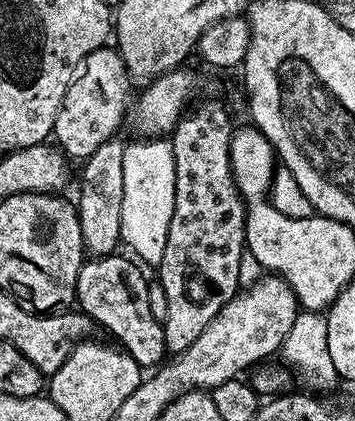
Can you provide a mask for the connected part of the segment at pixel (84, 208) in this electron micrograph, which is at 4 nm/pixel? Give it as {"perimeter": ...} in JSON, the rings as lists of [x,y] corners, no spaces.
{"perimeter":[[[113,139],[102,143],[98,151],[94,151],[89,157],[83,158],[84,170],[80,173],[80,198],[75,198],[74,204],[77,213],[80,214],[80,226],[82,227],[82,239],[85,250],[92,257],[106,257],[117,252],[116,244],[122,241],[122,155],[125,142]]]}

